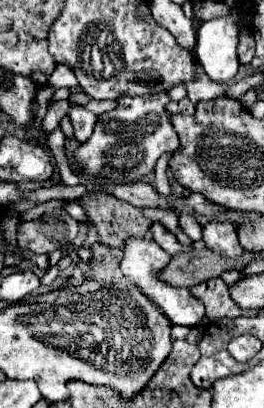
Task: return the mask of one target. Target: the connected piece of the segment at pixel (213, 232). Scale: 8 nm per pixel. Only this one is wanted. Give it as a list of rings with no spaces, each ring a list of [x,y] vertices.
[[[209,221],[207,225],[203,225],[203,243],[207,249],[211,249],[213,253],[219,253],[221,257],[239,257],[243,253],[243,247],[237,241],[237,233],[235,233],[235,225],[225,221]]]

